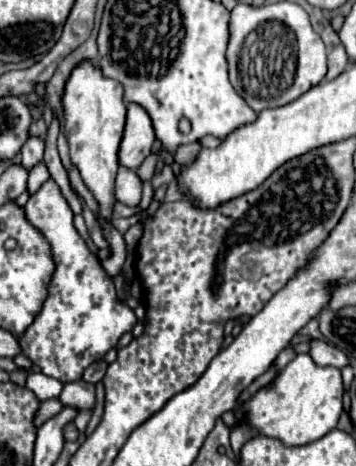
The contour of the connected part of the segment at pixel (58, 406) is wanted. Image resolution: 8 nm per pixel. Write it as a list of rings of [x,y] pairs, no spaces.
[[[52,398],[52,400],[44,400],[44,402],[40,404],[40,408],[38,408],[38,412],[36,412],[34,424],[36,424],[36,426],[44,424],[44,422],[46,422],[46,420],[50,420],[52,416],[56,416],[56,414],[58,414],[62,408],[64,408],[64,406],[62,406],[62,402],[60,402],[58,398]]]

